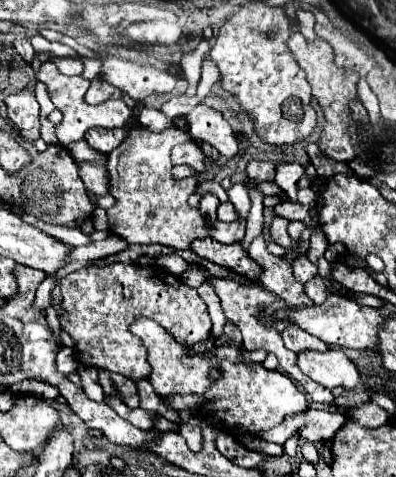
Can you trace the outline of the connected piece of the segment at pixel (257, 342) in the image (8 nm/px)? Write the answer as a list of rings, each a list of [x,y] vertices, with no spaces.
[[[208,272],[206,282],[214,288],[216,296],[220,298],[224,316],[226,316],[232,324],[236,324],[236,326],[240,328],[242,340],[244,340],[242,346],[244,346],[246,350],[264,348],[264,350],[276,354],[276,358],[278,358],[278,362],[280,362],[280,368],[282,368],[284,372],[288,372],[288,376],[290,376],[294,382],[298,382],[298,384],[306,390],[306,394],[312,396],[313,401],[320,403],[330,403],[334,401],[334,396],[330,390],[316,384],[316,382],[312,382],[306,374],[302,374],[302,370],[296,366],[296,354],[290,352],[290,350],[284,346],[284,342],[282,342],[278,330],[272,326],[272,322],[270,322],[270,312],[272,312],[270,308],[272,308],[272,304],[274,304],[274,294],[272,294],[272,292],[264,290],[264,286],[262,286],[262,284],[256,284],[256,282],[240,284],[240,282],[232,280],[232,278],[218,278],[218,276],[212,276],[210,272]]]

